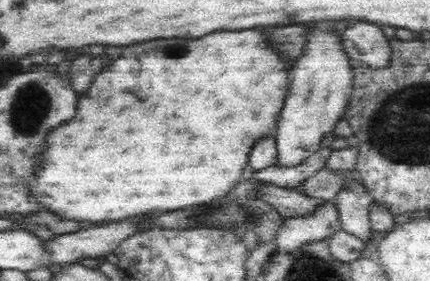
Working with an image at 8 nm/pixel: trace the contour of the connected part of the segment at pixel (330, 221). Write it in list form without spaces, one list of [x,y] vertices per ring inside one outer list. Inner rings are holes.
[[[329,203],[306,219],[282,219],[277,230],[280,240],[279,249],[295,248],[303,240],[330,236],[339,229],[339,220],[335,207],[333,207],[332,203]]]

